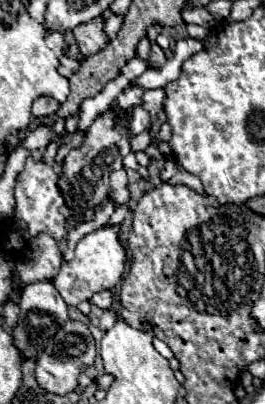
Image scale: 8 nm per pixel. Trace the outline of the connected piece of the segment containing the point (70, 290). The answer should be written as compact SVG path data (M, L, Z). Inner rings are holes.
M107 224L107 226L97 228L91 234L83 236L75 248L73 262L61 264L61 270L59 270L57 278L53 280L53 284L69 306L77 306L83 300L91 300L93 294L97 294L101 290L111 290L121 282L123 272L125 272L127 254L119 242L119 228L121 228L119 224Z

